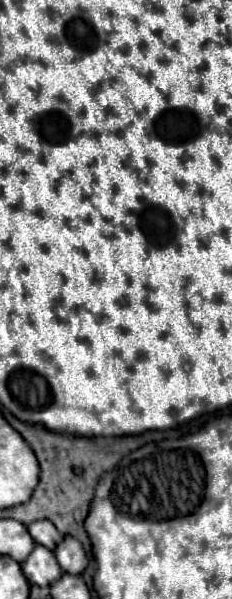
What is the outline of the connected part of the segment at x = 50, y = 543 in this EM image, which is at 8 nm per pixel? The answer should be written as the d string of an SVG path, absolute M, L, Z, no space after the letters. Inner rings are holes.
M47 519L35 521L29 525L29 533L35 539L35 543L47 547L47 549L55 549L55 545L59 545L59 541L63 541L63 535L55 529L55 525Z

